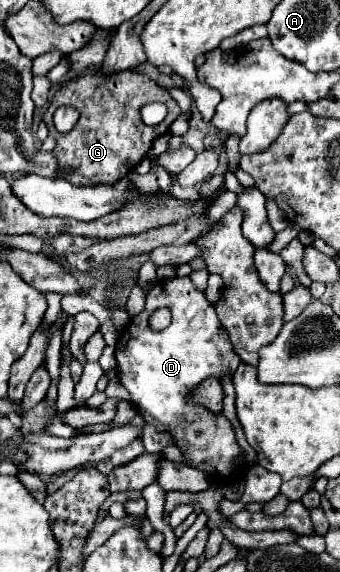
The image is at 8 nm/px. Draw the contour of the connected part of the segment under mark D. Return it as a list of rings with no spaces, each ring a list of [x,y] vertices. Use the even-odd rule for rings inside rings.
[[[189,277],[155,283],[147,293],[145,309],[135,315],[121,333],[115,347],[115,359],[117,377],[129,391],[135,409],[151,415],[165,427],[165,433],[169,433],[173,443],[181,449],[189,467],[213,477],[233,477],[237,469],[247,463],[243,449],[237,445],[231,421],[223,413],[213,413],[207,407],[189,403],[189,397],[205,379],[215,377],[221,381],[221,375],[231,375],[241,361],[213,305],[193,287]],[[161,307],[171,311],[173,321],[167,329],[153,331],[149,317]]]

